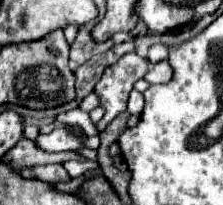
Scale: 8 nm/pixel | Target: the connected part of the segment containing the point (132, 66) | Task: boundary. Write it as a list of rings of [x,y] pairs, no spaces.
[[[127,53],[115,65],[105,69],[101,81],[95,87],[95,93],[101,99],[101,107],[105,107],[107,111],[105,117],[95,125],[99,133],[113,121],[113,117],[127,109],[129,93],[135,81],[145,77],[147,69],[149,69],[147,59],[139,57],[137,53]]]

